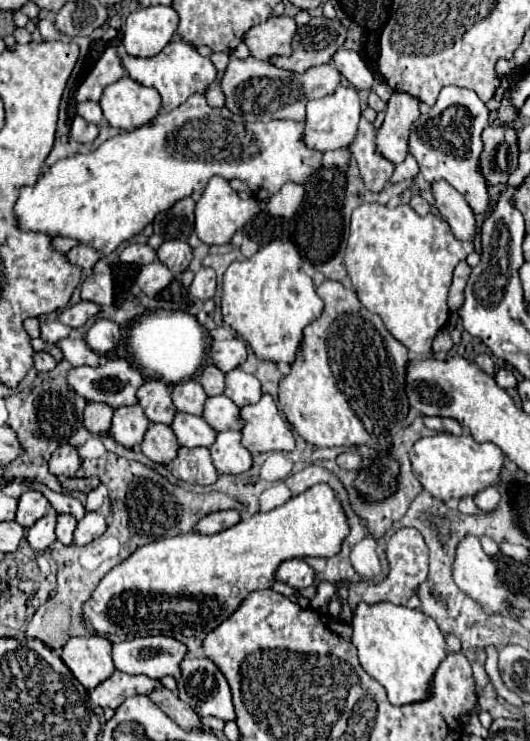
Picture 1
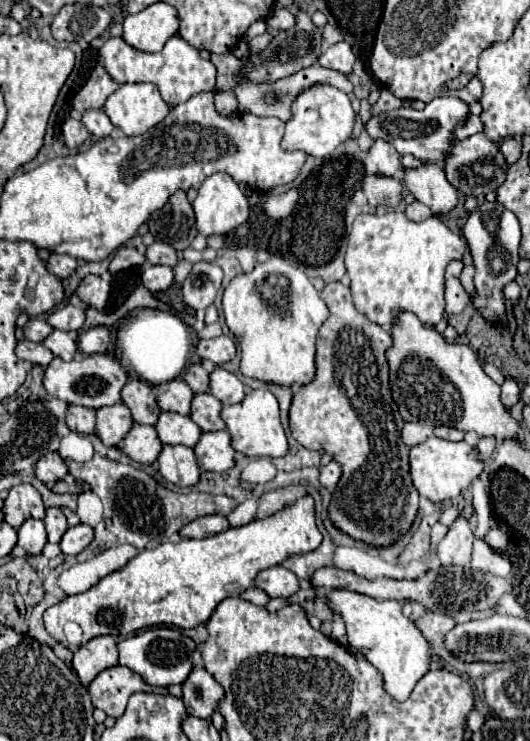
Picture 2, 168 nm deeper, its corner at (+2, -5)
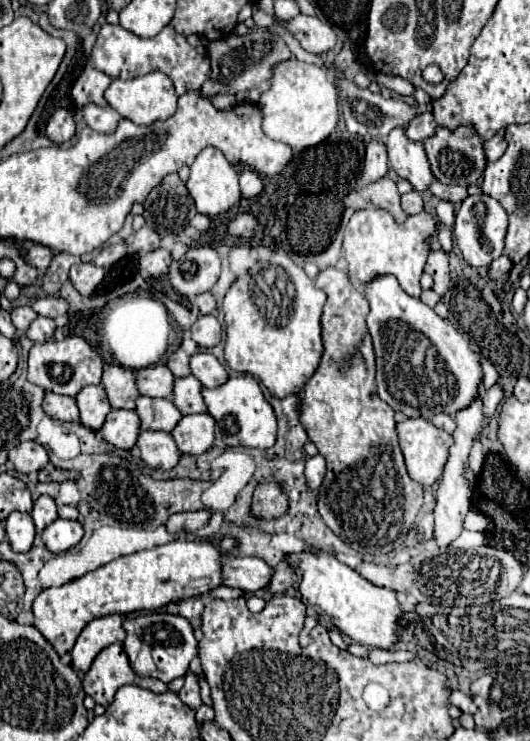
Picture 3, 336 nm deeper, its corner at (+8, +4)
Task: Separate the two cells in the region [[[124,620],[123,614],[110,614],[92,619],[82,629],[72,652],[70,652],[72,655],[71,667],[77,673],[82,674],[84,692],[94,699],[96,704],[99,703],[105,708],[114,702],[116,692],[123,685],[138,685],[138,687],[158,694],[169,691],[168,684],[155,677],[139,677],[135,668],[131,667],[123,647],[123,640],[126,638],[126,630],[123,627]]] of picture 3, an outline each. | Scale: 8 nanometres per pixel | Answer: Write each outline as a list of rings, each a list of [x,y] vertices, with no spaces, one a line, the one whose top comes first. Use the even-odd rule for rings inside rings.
[[[110,614],[92,619],[90,623],[87,623],[70,652],[71,667],[77,673],[85,675],[102,649],[106,649],[112,643],[123,642],[126,638],[124,620],[123,614]]]
[[[123,642],[112,643],[102,649],[85,675],[82,675],[84,692],[96,704],[109,707],[116,692],[123,685],[138,685],[153,693],[166,693],[168,684],[155,677],[139,677],[127,658]]]

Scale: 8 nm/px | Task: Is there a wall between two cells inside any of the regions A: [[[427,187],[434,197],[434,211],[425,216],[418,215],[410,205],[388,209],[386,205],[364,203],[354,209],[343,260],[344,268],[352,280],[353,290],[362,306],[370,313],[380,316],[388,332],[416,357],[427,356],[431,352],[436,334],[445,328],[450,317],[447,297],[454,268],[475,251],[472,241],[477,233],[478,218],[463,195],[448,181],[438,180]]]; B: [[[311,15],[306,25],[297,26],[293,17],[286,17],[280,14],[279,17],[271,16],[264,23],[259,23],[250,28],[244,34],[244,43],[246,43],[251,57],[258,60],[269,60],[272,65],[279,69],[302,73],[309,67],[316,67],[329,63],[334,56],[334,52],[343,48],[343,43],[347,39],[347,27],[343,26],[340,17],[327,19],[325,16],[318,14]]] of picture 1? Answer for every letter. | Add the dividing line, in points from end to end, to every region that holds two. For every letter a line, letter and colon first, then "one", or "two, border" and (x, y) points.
A: two, border (434, 211), (447, 222), (458, 238), (471, 242)
B: two, border (297, 26), (290, 40), (290, 53), (286, 55), (273, 54), (269, 59)

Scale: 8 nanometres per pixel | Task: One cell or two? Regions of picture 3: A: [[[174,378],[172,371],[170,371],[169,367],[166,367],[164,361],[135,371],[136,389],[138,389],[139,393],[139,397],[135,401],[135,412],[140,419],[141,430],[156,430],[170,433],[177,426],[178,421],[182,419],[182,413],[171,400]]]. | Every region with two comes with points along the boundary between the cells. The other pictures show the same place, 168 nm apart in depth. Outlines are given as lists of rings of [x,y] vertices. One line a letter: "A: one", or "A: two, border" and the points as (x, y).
A: two, border (139, 395), (146, 394), (148, 396), (170, 398)

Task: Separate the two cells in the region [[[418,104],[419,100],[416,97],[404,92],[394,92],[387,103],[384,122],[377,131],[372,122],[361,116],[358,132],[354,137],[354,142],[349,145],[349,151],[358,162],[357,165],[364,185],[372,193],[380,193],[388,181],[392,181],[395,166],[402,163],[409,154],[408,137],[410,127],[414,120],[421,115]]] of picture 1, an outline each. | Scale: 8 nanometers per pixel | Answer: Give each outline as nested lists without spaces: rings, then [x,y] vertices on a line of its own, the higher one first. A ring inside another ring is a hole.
[[[394,92],[387,103],[385,119],[377,129],[376,152],[395,166],[409,154],[411,124],[421,115],[419,100],[404,92]]]
[[[361,116],[354,142],[349,145],[351,155],[358,162],[364,185],[372,193],[380,193],[392,181],[395,165],[376,152],[376,134],[373,123]]]

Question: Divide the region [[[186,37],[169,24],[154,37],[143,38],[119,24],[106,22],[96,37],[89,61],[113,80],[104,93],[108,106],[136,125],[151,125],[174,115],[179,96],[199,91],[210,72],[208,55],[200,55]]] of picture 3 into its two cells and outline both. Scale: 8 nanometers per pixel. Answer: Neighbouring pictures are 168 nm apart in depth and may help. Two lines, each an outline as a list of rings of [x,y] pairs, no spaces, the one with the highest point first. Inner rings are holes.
[[[106,22],[96,37],[89,61],[112,80],[135,79],[152,71],[160,71],[172,79],[176,94],[182,96],[190,91],[199,91],[210,72],[208,55],[200,55],[195,47],[188,44],[186,37],[169,24],[154,37],[143,38],[126,31],[119,24]]]
[[[152,71],[135,79],[114,79],[106,89],[104,97],[109,107],[136,125],[151,125],[158,120],[170,118],[176,112],[179,99],[172,79],[160,71]]]

